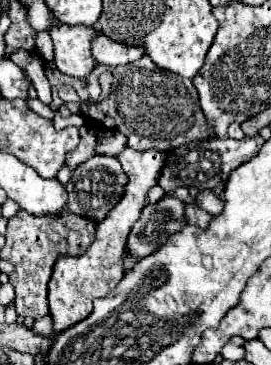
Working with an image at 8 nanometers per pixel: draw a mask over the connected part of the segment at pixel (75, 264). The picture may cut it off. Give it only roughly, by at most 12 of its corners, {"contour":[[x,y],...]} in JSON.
{"contour":[[167,152],[119,156],[125,196],[49,280],[53,330],[87,318],[123,278],[125,240]]}

